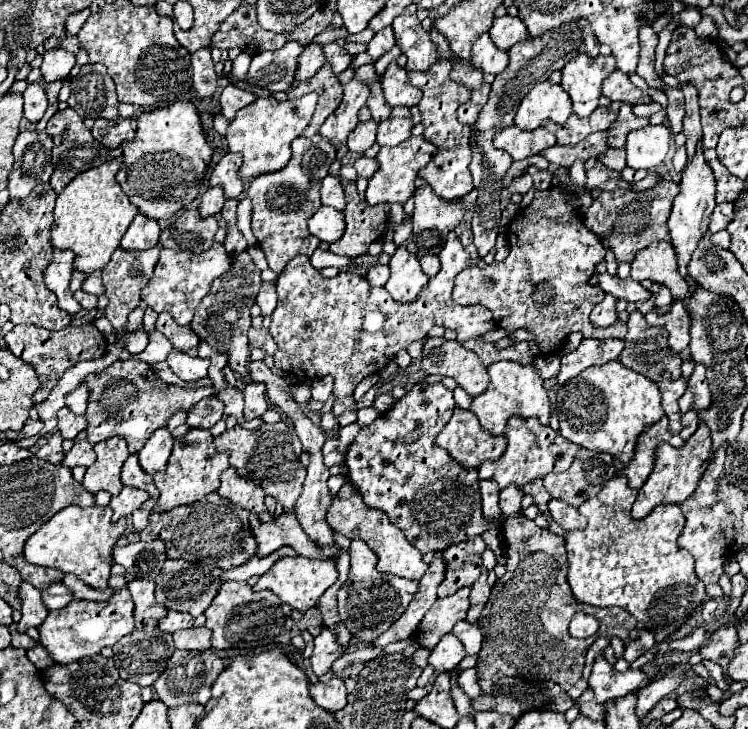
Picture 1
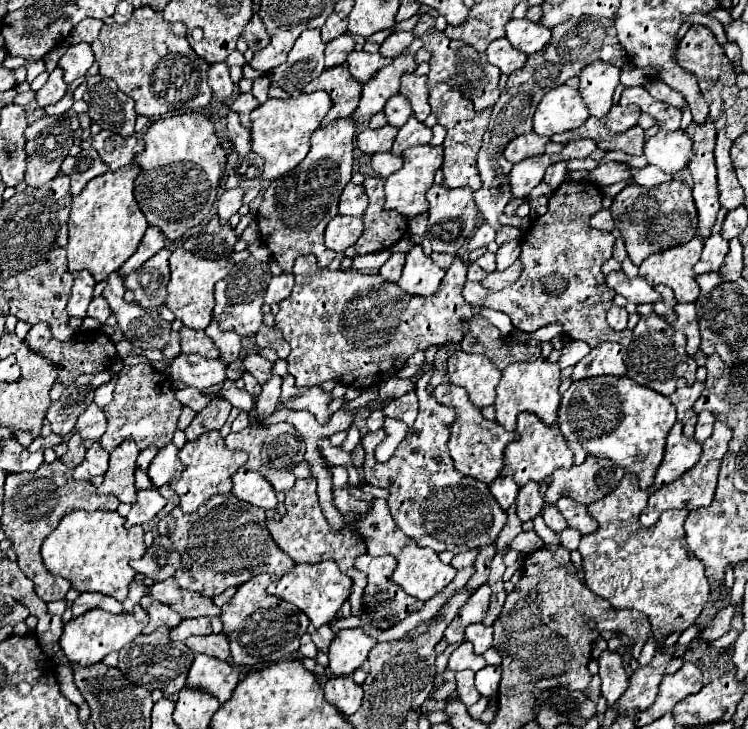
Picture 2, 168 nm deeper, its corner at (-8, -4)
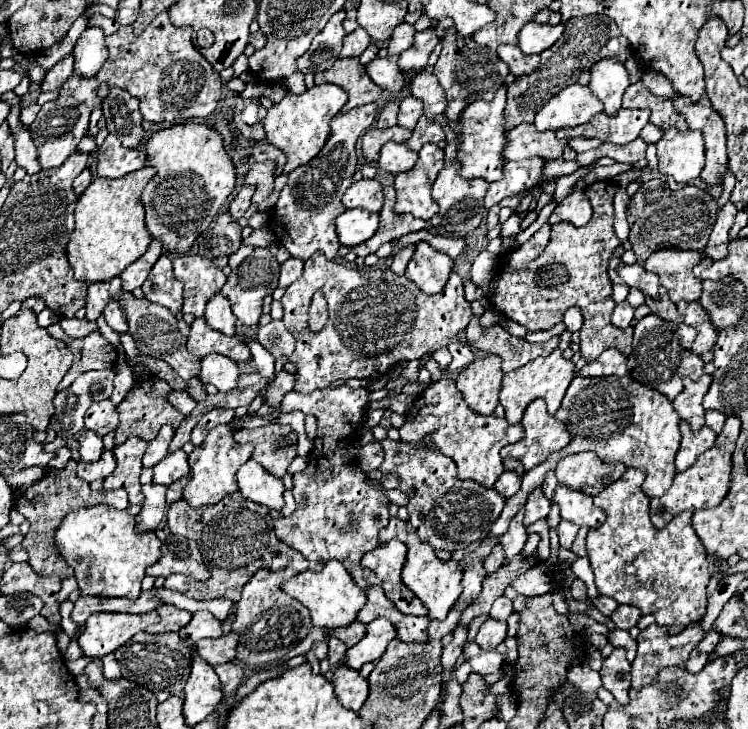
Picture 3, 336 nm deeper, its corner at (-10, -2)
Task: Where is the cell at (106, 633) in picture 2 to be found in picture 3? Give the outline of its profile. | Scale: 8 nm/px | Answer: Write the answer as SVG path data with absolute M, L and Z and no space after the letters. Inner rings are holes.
M156 611L144 615L92 613L86 621L86 631L78 637L78 645L88 657L104 657L158 621L160 615Z

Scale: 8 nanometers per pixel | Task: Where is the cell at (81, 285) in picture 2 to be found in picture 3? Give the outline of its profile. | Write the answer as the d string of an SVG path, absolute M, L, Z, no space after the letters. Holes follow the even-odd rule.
M94 283L88 287L88 303L86 303L86 319L96 321L104 307L112 301L112 295L108 293L110 283Z

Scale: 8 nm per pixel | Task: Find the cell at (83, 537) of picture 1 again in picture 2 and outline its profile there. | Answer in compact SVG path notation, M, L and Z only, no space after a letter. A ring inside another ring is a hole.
M74 511L62 517L58 527L42 543L42 559L52 575L60 575L80 593L96 591L124 601L128 585L136 571L128 565L130 559L144 555L144 531L140 525L124 529L124 517L116 511Z

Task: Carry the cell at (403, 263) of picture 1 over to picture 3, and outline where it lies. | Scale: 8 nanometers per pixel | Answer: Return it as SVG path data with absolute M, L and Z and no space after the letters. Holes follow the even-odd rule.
M422 241L416 245L414 257L410 259L404 275L414 281L424 293L434 295L446 285L452 265L454 261L446 253L440 253Z

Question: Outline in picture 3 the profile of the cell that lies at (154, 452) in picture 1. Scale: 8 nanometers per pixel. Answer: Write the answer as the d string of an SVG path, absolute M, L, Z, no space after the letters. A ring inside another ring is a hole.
M178 449L154 465L154 483L168 487L170 483L174 483L180 477L186 477L188 473L190 465L186 461L186 453Z

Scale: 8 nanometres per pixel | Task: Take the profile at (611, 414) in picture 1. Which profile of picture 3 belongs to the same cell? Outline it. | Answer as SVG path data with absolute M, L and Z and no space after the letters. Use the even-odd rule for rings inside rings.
M576 375L564 395L560 409L556 411L556 419L564 421L568 433L572 435L572 441L562 451L564 457L570 453L578 453L578 451L592 451L598 457L602 457L604 461L618 461L618 463L624 463L626 467L640 467L646 471L644 493L648 497L662 497L670 489L670 485L676 477L674 459L676 459L676 453L680 447L680 431L678 431L680 417L666 395L662 395L656 389L650 389L646 385L640 385L630 375L602 377L602 379L600 377L586 379L586 377Z

